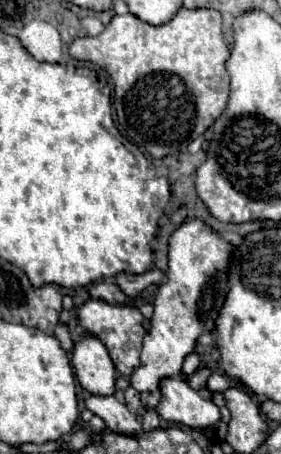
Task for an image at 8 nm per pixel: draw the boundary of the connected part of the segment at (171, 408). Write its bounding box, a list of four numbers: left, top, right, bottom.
[156,379,222,431]

